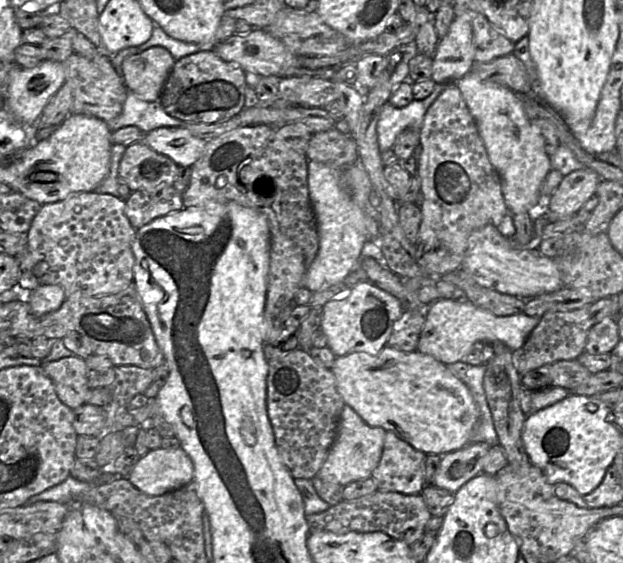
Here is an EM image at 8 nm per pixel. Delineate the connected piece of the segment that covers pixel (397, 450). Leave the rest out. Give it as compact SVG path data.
M387 431L383 452L371 477L378 489L401 494L420 494L425 486L427 454Z

